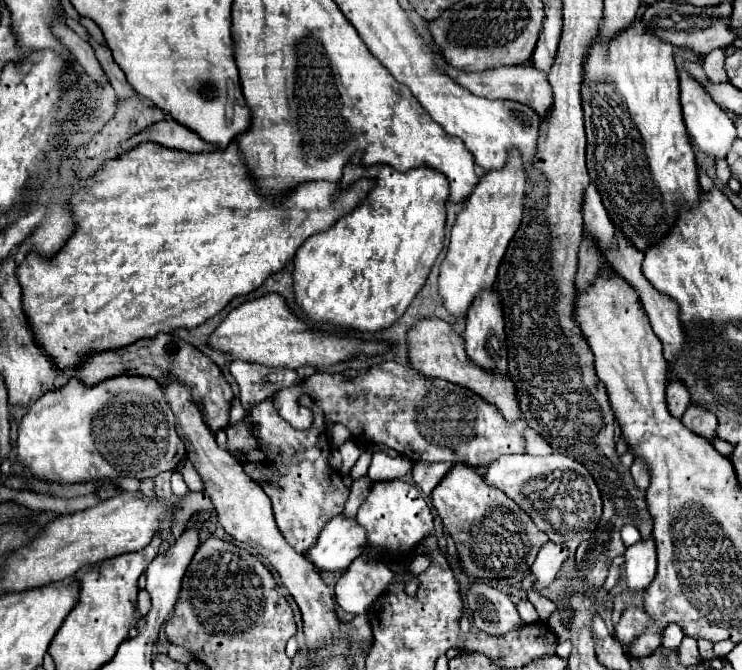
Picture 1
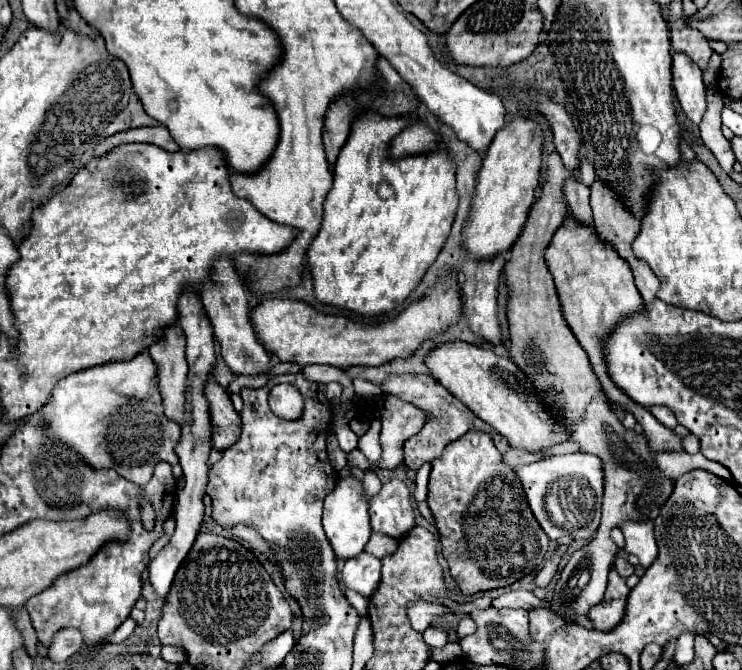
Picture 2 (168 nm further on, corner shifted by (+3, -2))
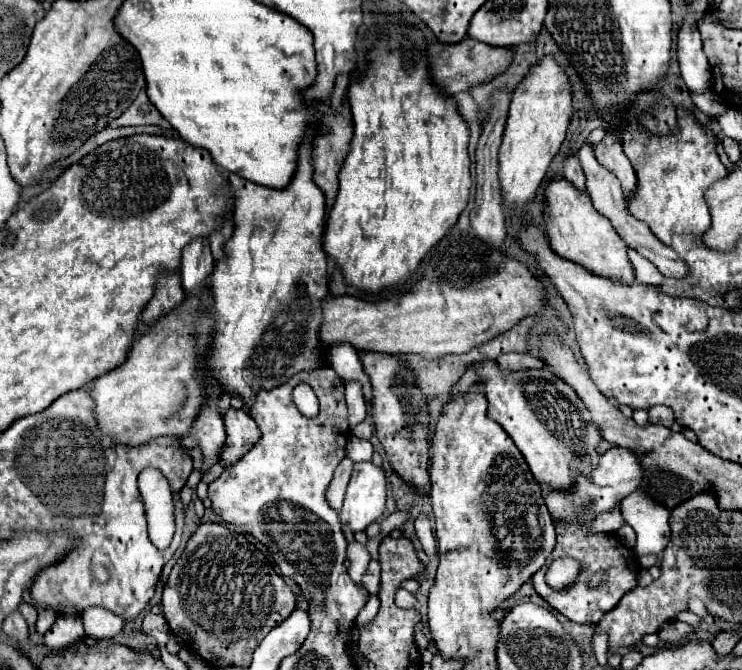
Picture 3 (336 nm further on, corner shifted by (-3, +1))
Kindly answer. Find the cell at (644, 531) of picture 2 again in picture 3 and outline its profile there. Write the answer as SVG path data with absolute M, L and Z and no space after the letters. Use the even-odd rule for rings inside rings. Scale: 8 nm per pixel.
M640 491L630 493L620 503L620 511L624 521L636 531L636 555L660 555L668 543L666 533L670 533L670 511L654 501L648 501L648 497Z

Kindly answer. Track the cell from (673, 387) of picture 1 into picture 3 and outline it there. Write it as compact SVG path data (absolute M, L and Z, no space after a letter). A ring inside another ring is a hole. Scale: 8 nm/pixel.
M658 405L658 407L652 407L650 411L650 421L656 423L656 425L666 425L666 427L672 427L672 423L676 421L674 415L672 415L672 409L664 407L664 405Z

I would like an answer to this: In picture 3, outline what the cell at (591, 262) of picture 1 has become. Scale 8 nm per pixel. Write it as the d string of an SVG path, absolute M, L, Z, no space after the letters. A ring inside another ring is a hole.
M568 157L564 161L564 179L568 179L578 191L584 191L586 189L586 181L584 181L584 173L580 169L580 163L576 161L576 157Z

